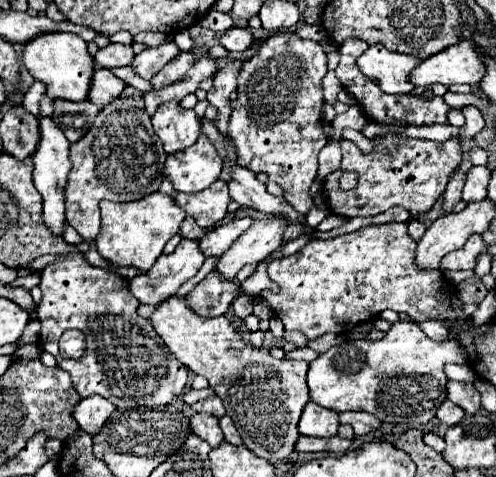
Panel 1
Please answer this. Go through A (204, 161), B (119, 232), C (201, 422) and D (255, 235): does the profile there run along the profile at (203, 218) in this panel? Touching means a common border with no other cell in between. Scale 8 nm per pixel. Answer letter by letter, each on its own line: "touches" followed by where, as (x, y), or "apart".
A: touches (199, 191)
B: touches (180, 207)
C: apart
D: apart

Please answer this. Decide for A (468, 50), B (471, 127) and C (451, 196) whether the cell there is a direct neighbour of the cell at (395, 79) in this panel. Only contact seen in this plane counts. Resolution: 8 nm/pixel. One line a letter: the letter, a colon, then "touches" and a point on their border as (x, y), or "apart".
A: touches (411, 72)
B: apart
C: apart

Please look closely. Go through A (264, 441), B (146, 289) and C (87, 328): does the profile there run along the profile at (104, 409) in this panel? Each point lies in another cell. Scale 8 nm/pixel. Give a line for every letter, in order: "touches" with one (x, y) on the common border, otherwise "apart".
A: apart
B: apart
C: touches (101, 396)

